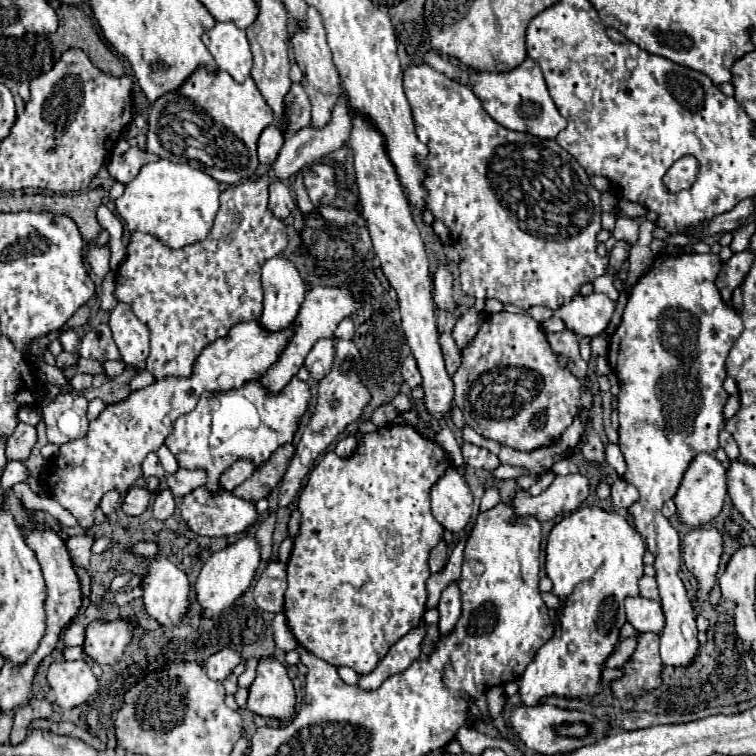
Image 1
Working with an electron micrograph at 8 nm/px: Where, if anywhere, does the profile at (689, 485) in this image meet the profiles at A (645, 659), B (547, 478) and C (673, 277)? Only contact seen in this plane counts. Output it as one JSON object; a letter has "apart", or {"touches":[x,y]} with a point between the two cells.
{"A":"apart","B":"apart","C":{"touches":[687,468]}}

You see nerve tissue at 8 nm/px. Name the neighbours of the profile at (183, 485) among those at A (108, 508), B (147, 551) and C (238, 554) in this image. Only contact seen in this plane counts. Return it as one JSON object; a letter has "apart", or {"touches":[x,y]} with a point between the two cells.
{"A":"apart","B":"apart","C":"apart"}

